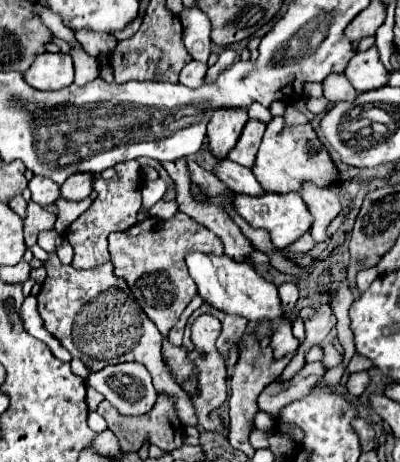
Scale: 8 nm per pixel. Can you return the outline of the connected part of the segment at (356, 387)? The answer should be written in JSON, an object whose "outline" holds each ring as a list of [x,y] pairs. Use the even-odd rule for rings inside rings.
{"outline":[[[367,371],[353,373],[353,375],[349,377],[349,381],[347,381],[347,391],[349,391],[351,395],[363,395],[369,383],[371,383],[371,377],[369,377]]]}

